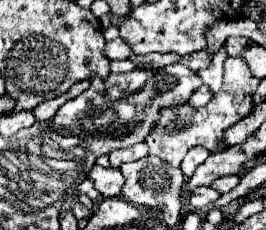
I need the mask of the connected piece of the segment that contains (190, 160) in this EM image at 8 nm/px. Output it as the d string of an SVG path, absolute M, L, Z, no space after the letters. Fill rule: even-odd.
M201 146L191 148L191 150L185 154L183 162L181 162L181 170L183 170L185 178L191 178L193 172L195 172L195 168L197 168L199 164L203 164L203 162L207 160L207 156L209 156L209 152L207 152L205 148L201 148Z

